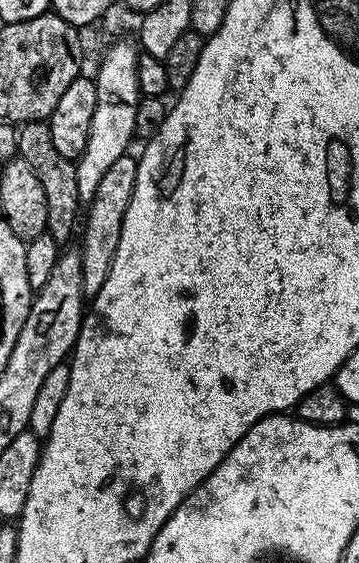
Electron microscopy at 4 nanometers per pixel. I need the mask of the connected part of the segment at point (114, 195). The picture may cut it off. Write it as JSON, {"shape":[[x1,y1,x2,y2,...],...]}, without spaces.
{"shape":[[129,153,124,156,120,156,120,160,116,160,116,164,112,164,112,168,108,168,108,172,106,175,100,180,100,188,96,188,96,196,92,201,88,204,88,210,90,212,85,213,84,216,84,225,80,230,80,238,82,234,82,246,80,245,80,253,82,255,82,293,85,295,87,299,93,300,98,293,100,292,100,288,104,288,104,280,108,280,108,268,112,268,112,260,116,260,116,248,120,248,120,232,124,228,124,216,128,212,128,204,132,200,132,192,134,191,134,185,136,184,136,172,138,171,138,158,131,156]]}

